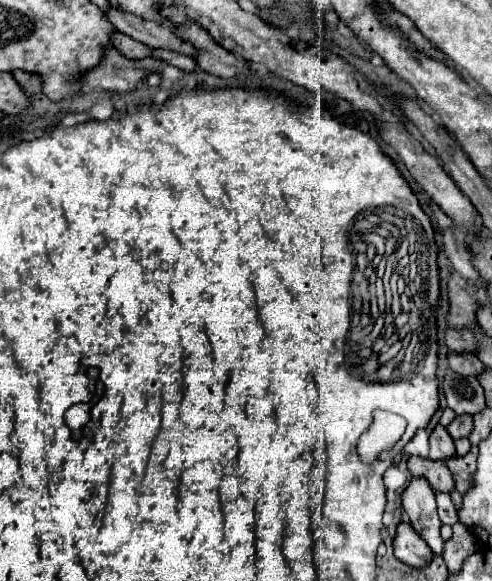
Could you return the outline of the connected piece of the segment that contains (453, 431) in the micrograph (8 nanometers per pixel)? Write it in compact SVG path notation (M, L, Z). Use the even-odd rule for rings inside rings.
M469 414L455 416L455 418L453 418L453 422L447 426L449 434L451 434L455 440L457 440L457 438L463 438L463 436L469 436L471 428L473 428L473 420L471 420L471 416L469 416Z

